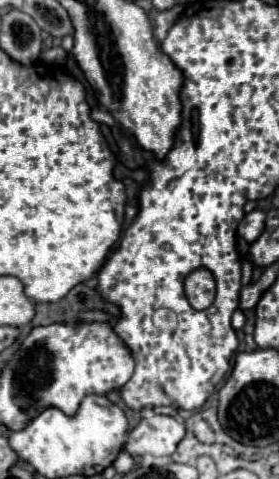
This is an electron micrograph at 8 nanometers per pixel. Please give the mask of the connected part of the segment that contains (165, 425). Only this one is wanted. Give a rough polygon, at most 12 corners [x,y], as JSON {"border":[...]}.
{"border":[[149,415],[127,435],[131,455],[169,457],[185,435],[183,421]]}

